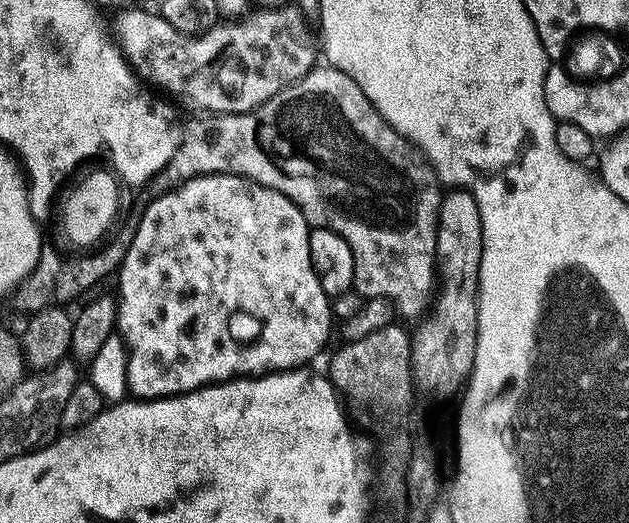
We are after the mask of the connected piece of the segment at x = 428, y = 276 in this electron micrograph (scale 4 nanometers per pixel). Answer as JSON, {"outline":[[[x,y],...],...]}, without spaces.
{"outline":[[[330,65],[312,67],[296,83],[281,89],[281,93],[263,104],[267,106],[267,131],[261,129],[255,117],[195,117],[199,119],[193,120],[191,127],[199,143],[191,147],[192,168],[183,167],[176,175],[169,176],[166,186],[177,187],[202,173],[236,175],[262,187],[277,189],[277,193],[294,201],[312,228],[327,227],[345,237],[349,249],[353,249],[356,292],[368,299],[387,298],[400,316],[418,320],[428,310],[437,287],[436,225],[443,196],[427,156],[381,117],[348,74]]]}

